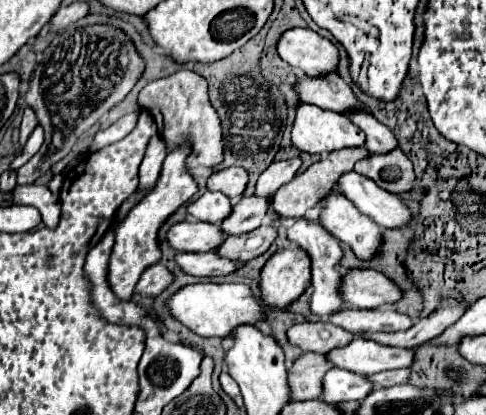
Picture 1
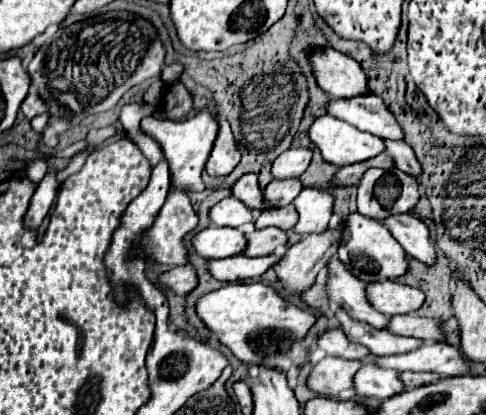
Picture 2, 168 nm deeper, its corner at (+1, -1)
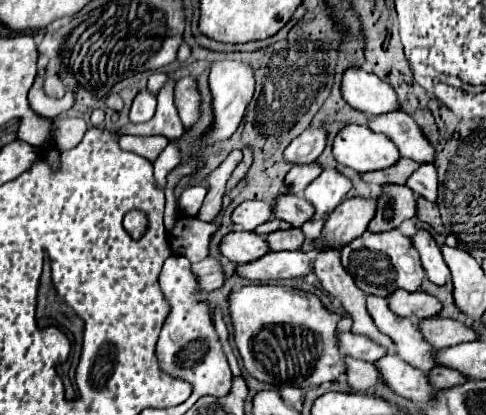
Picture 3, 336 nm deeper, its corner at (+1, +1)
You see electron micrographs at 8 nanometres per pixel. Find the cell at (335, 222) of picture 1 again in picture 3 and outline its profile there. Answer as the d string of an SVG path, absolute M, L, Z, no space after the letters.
M366 230L360 238L346 244L340 250L342 266L348 270L348 274L354 278L356 286L366 294L376 294L386 298L396 288L404 288L408 292L418 290L422 284L426 272L420 264L420 256L412 248L412 242L400 232L400 230L388 230L388 232L370 232Z

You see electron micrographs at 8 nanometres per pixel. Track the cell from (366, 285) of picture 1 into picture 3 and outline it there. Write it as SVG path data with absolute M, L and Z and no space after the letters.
M394 290L392 294L388 294L388 306L390 306L390 310L394 310L394 314L416 318L416 320L430 318L430 316L438 314L442 308L434 296L430 296L422 290L416 290L416 292Z

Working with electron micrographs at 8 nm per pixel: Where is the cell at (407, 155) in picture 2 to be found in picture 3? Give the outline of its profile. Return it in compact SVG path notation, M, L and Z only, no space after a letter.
M420 164L418 170L414 170L406 182L408 188L412 188L416 194L428 198L428 200L436 200L436 188L438 188L438 178L436 178L436 168L434 164Z

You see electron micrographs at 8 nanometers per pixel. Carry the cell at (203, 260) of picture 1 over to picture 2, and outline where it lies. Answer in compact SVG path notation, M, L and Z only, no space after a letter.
M268 254L262 258L250 258L250 256L232 256L222 260L208 260L208 268L216 280L222 282L236 282L236 280L250 280L260 278L268 268L278 264L280 254Z

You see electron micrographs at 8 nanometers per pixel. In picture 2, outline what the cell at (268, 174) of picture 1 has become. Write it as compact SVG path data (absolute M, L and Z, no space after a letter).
M288 148L276 158L272 164L274 178L298 178L310 164L312 150L310 148Z

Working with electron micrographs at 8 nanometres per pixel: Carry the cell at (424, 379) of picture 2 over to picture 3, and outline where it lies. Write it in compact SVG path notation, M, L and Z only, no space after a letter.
M434 366L428 372L428 382L436 390L440 390L440 388L452 388L452 386L464 384L466 378L460 372L456 372L456 370L450 370L450 368L444 368L444 366Z

